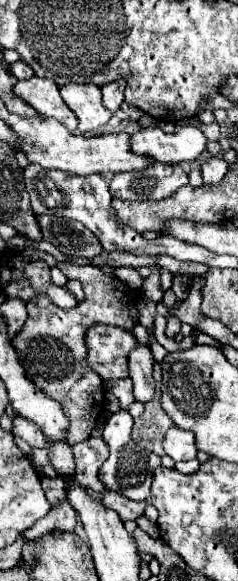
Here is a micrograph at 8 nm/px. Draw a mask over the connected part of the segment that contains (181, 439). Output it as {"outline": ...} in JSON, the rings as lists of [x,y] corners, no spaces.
{"outline":[[[175,426],[167,430],[167,434],[163,438],[163,448],[175,462],[177,460],[191,460],[197,454],[193,432],[181,430],[181,428],[175,428]]]}

